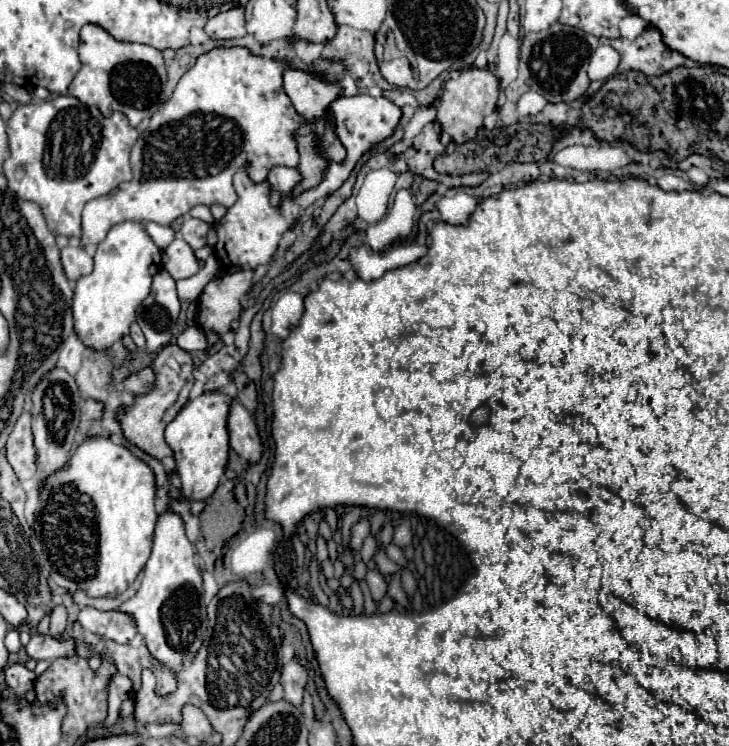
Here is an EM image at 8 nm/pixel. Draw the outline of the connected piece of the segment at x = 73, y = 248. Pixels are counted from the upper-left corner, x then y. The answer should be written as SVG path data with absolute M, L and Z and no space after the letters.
M70 243L62 249L62 265L66 277L74 283L78 277L92 273L92 255L84 247Z

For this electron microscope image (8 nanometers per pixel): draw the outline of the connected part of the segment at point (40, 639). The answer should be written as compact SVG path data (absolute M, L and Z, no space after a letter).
M50 633L46 635L32 635L28 647L26 647L28 655L36 661L46 659L46 661L54 661L58 657L76 657L76 641L74 639L56 639Z

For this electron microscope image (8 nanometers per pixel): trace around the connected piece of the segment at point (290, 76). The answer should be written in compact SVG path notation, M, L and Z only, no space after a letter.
M288 67L284 71L284 91L290 97L294 109L308 117L308 121L324 123L324 113L328 113L328 105L342 95L342 87L338 81L328 81L314 71L302 71Z

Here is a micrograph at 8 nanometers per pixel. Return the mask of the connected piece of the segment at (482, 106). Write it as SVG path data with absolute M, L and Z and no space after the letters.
M466 69L456 79L448 79L440 103L438 103L438 117L442 133L448 133L454 143L466 143L472 137L476 137L478 129L484 123L484 117L488 117L496 109L498 101L498 79L488 69Z

